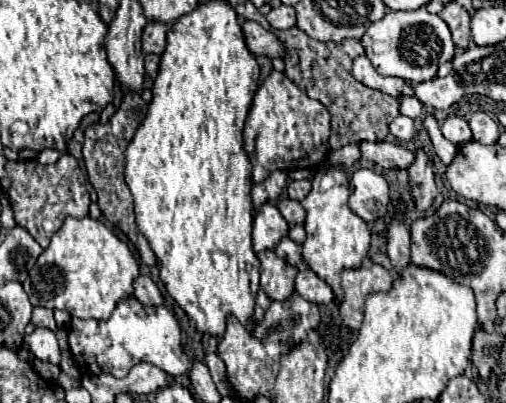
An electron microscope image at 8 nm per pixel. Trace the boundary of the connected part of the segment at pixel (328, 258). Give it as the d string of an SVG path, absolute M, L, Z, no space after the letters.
M324 165L316 169L312 177L312 191L304 197L304 201L300 201L302 207L306 209L304 227L308 233L302 257L308 263L308 267L332 287L336 301L342 299L340 271L360 267L370 249L370 229L348 207L348 197L350 197L350 177L346 175L346 171L338 165Z

